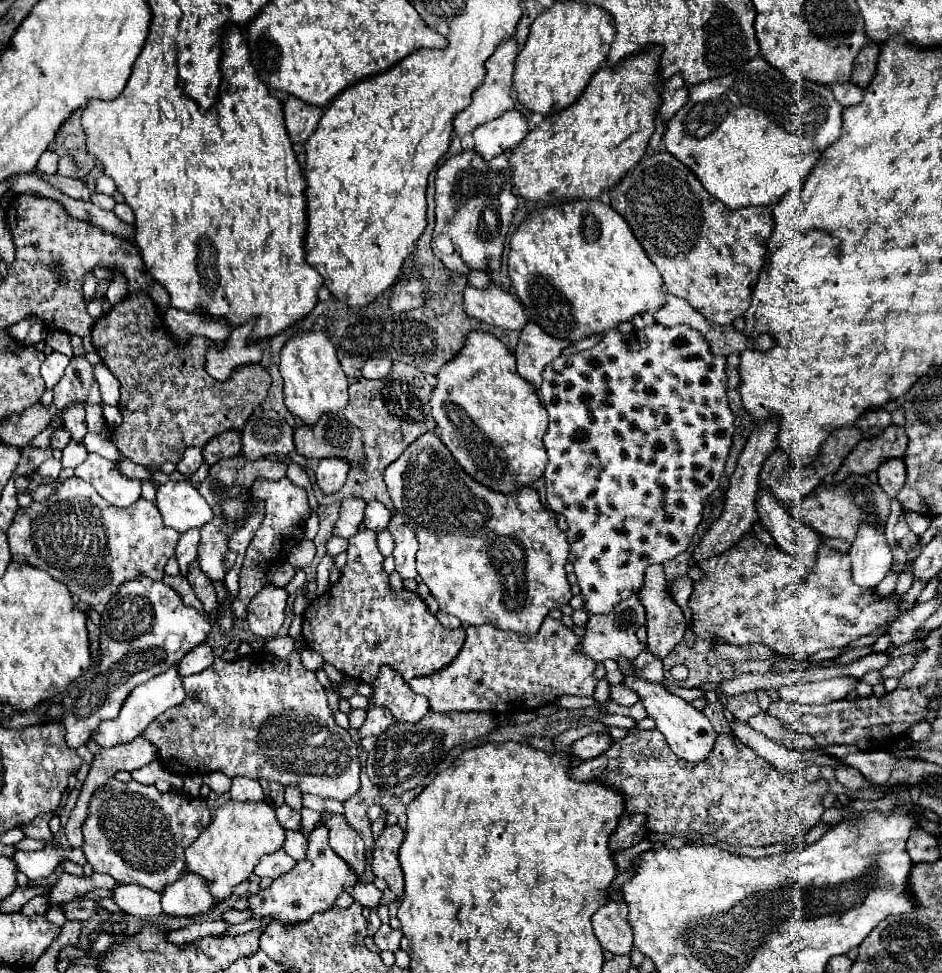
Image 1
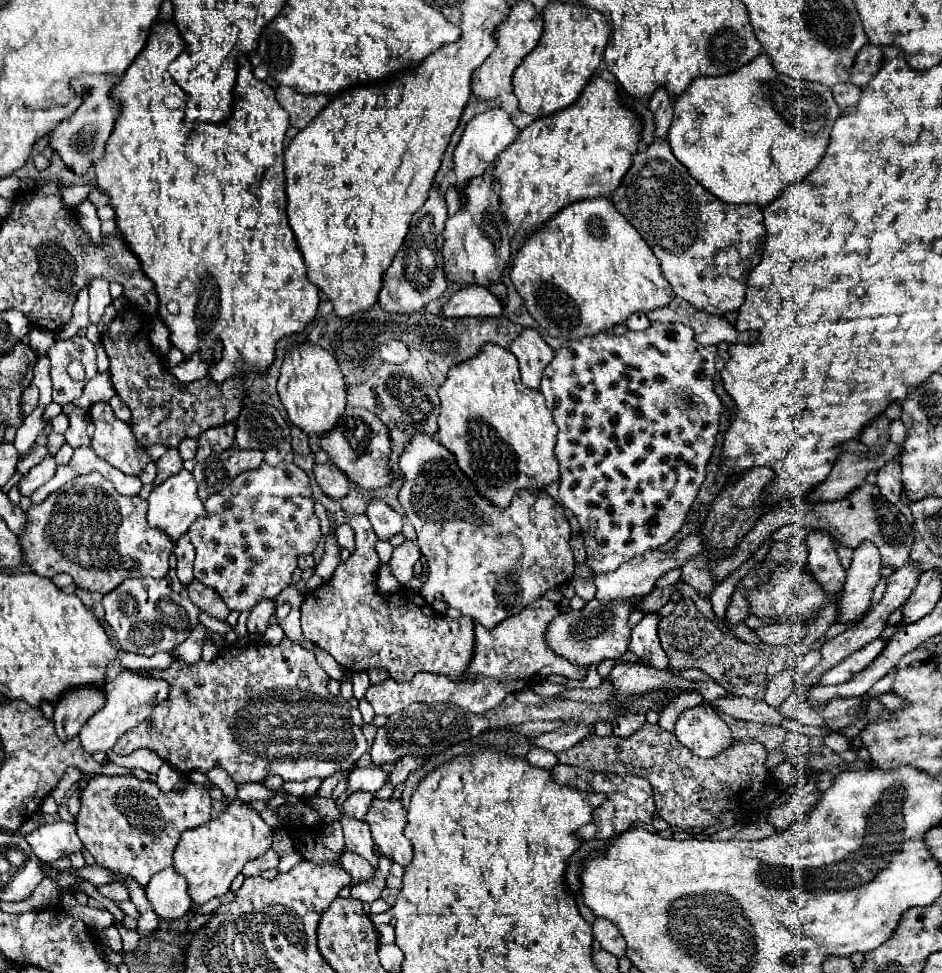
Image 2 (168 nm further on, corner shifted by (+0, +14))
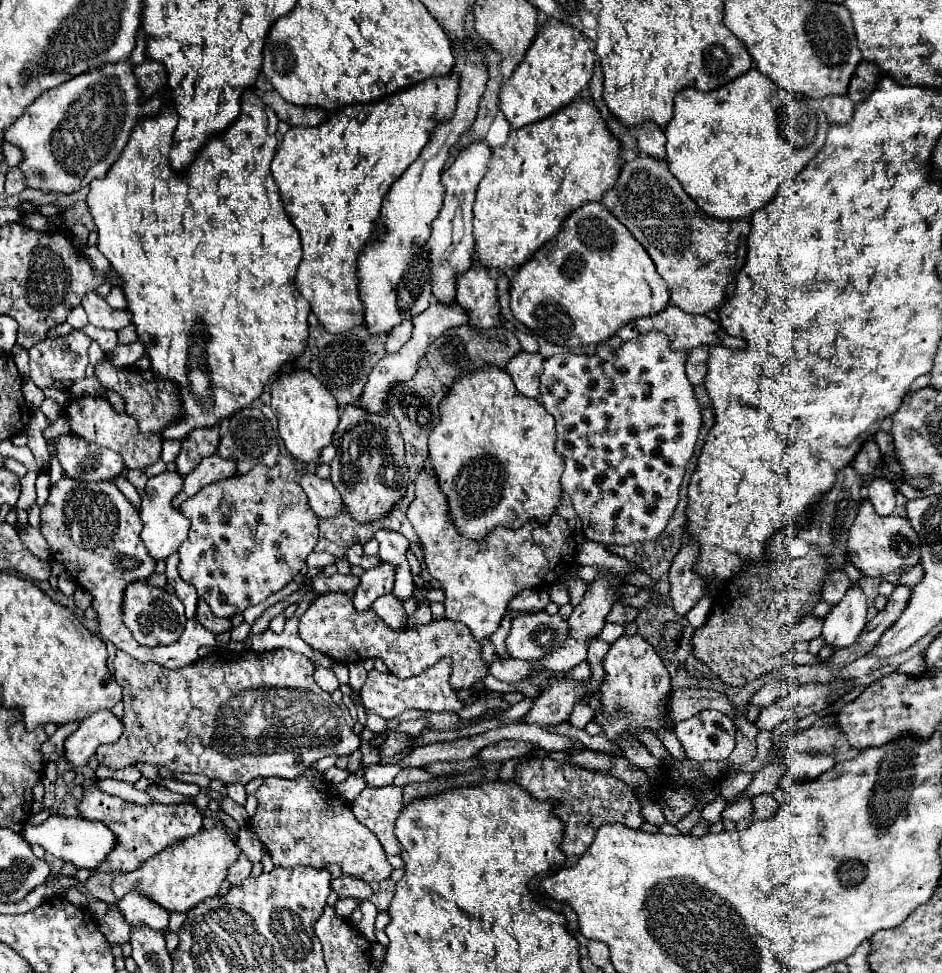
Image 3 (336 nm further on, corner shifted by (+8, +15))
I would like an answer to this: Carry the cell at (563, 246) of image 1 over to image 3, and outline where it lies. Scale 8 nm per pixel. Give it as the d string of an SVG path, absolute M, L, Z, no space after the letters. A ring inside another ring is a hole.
M586 202L576 208L562 222L560 232L550 238L528 262L514 270L510 278L510 298L516 320L526 324L532 334L566 348L604 342L616 334L620 324L628 324L640 316L658 314L670 304L668 286L656 272L648 252L634 240L634 236L630 236L624 224L606 212L602 202Z

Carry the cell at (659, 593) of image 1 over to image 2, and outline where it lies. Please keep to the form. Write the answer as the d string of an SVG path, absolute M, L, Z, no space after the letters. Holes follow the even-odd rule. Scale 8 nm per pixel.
M656 613L644 615L644 619L632 629L628 651L632 651L644 665L666 671L668 657L666 657L664 649L660 647L658 621L660 621L660 615L656 615Z

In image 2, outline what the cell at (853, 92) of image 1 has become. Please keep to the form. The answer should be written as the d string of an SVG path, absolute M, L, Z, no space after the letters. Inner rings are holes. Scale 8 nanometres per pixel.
M840 83L840 85L832 87L832 95L834 95L834 101L838 103L840 109L848 109L848 107L854 107L858 103L860 89L852 83Z

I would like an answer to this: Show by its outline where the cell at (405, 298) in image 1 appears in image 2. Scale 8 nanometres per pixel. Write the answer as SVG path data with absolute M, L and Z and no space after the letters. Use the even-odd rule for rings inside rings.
M432 187L428 191L426 203L414 213L410 231L404 239L404 245L398 249L392 265L386 269L382 277L382 289L378 295L378 303L386 313L398 313L398 315L410 315L410 313L420 313L426 309L426 305L434 299L438 299L448 283L444 277L444 257L442 257L442 229L446 221L446 199L444 191Z

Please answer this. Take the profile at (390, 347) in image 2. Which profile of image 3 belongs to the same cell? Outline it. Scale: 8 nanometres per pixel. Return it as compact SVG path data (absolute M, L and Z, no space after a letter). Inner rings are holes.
M406 320L406 322L402 322L400 326L392 328L390 334L388 334L388 340L386 340L384 350L386 350L388 354L398 352L398 350L410 340L410 332L412 332L412 322L410 322L410 320Z

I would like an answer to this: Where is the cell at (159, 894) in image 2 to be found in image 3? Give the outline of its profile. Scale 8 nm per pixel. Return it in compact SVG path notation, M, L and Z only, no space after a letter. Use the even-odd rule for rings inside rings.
M130 890L122 900L118 900L118 908L122 910L122 914L126 916L128 924L134 926L150 926L154 930L168 930L168 920L170 920L170 912L166 908L162 908L160 904L156 904L154 900L150 900L146 894Z

